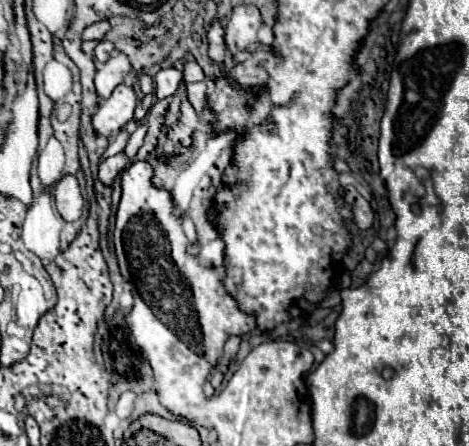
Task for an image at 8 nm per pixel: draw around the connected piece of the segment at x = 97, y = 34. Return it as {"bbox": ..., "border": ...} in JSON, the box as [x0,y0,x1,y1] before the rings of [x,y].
{"bbox":[82,20,110,40],"border":[[[104,20],[104,22],[96,22],[96,24],[92,24],[92,26],[88,26],[88,28],[84,30],[82,38],[84,38],[84,40],[102,40],[104,34],[106,34],[108,30],[110,30],[108,20]]]}

